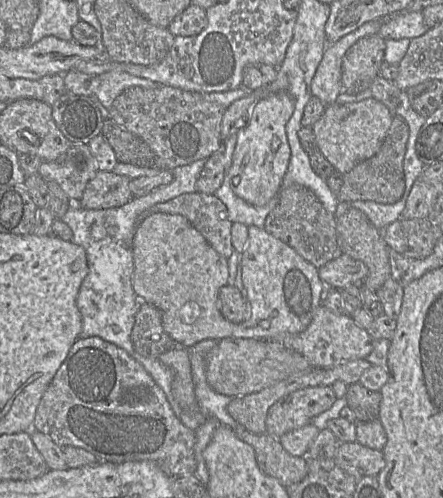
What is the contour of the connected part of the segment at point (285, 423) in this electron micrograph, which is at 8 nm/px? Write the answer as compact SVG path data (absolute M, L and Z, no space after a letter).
M331 386L306 387L274 403L267 412L266 434L279 439L284 434L311 424L314 417L336 401Z

